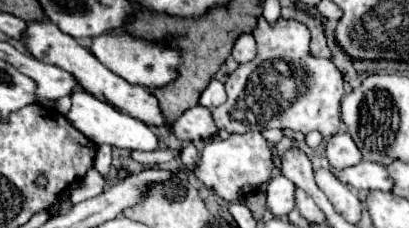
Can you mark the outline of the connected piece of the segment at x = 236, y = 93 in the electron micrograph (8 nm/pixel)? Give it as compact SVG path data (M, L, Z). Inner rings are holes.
M262 17L258 19L254 39L258 45L256 59L238 65L238 69L228 75L224 83L228 99L224 105L212 109L216 127L228 133L278 127L302 133L320 131L324 139L336 135L342 129L340 99L344 95L344 81L330 59L316 59L310 55L308 27L284 19L270 27Z

